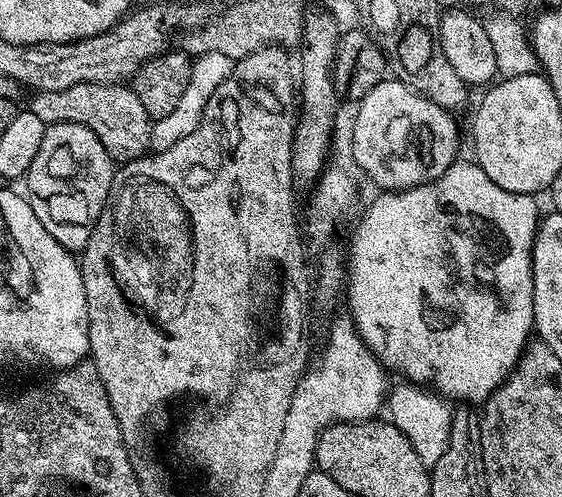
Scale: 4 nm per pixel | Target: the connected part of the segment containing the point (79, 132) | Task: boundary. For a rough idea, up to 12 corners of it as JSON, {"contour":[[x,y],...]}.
{"contour":[[52,123],[25,176],[37,221],[82,252],[116,164],[93,129]]}

